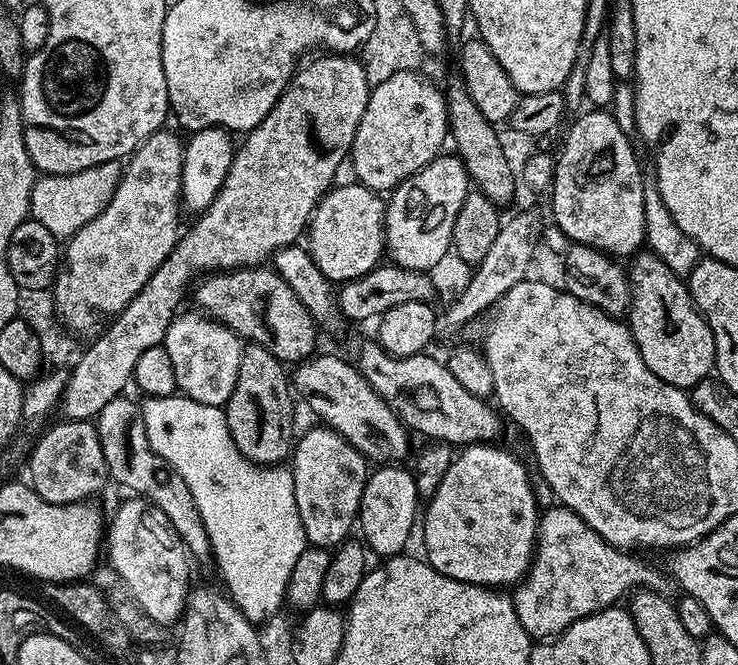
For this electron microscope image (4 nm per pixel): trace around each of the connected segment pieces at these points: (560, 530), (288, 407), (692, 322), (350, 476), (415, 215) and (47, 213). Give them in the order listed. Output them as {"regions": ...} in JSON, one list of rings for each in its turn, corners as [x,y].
{"regions":[[[[555,507],[545,512],[543,509],[539,517],[530,575],[514,592],[516,613],[529,636],[540,642],[555,638],[574,622],[613,607],[619,601],[616,599],[633,586],[658,593],[665,591],[660,573],[603,540],[577,512]]],[[[256,341],[245,343],[241,349],[238,382],[224,405],[227,426],[237,448],[248,459],[263,465],[281,463],[292,448],[292,388],[283,368],[283,363],[264,345]]],[[[650,250],[633,255],[630,262],[632,265],[627,265],[626,268],[626,284],[630,289],[626,323],[642,354],[642,362],[646,362],[646,366],[650,366],[650,370],[654,374],[658,374],[658,378],[662,378],[662,382],[675,388],[691,390],[698,382],[709,379],[710,373],[713,371],[716,363],[714,334],[708,323],[704,321],[703,314],[692,303],[687,283],[681,277],[675,276],[670,270],[670,266],[666,266],[666,262],[659,260]]],[[[319,426],[295,443],[291,474],[295,484],[298,514],[302,518],[304,539],[311,547],[335,549],[349,539],[360,514],[361,496],[367,484],[367,459],[337,432]]],[[[456,154],[437,156],[425,168],[418,170],[413,176],[406,178],[399,186],[392,189],[384,209],[384,235],[382,237],[386,256],[392,259],[389,261],[397,268],[427,273],[443,256],[449,255],[454,218],[458,218],[458,210],[462,210],[462,202],[468,197],[469,191],[469,176],[464,164]]],[[[116,160],[83,168],[78,172],[39,175],[31,190],[29,215],[48,228],[58,240],[67,240],[104,212],[116,192],[121,175],[121,163]]]]}

